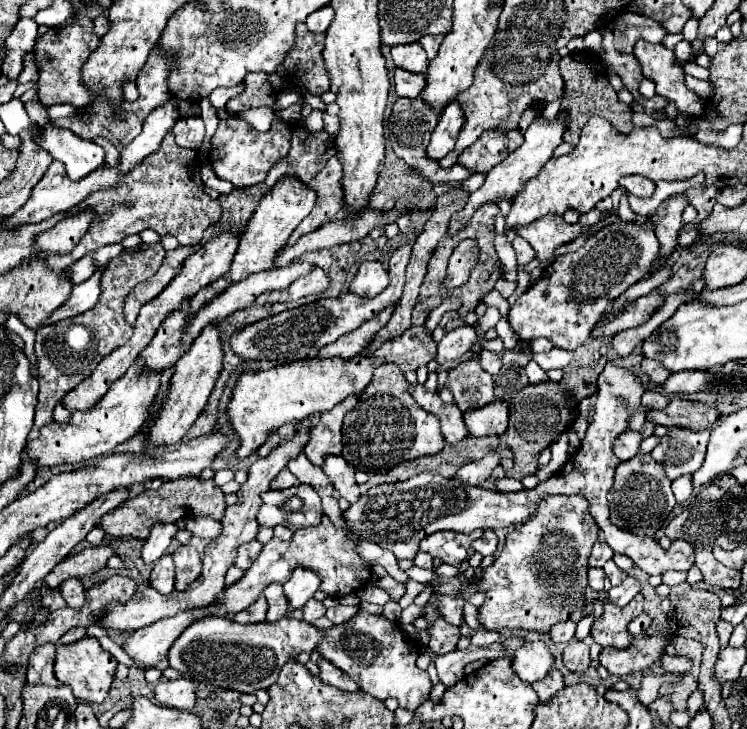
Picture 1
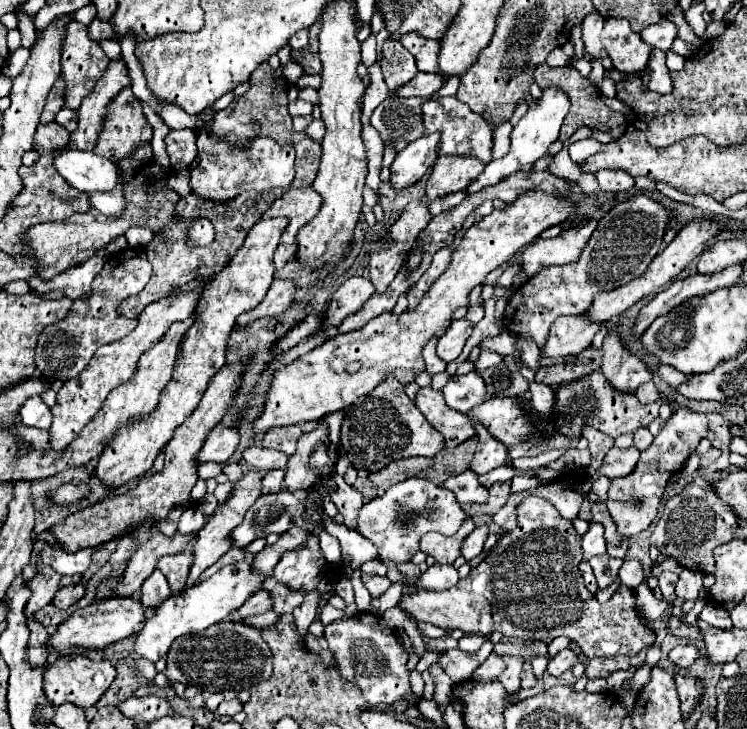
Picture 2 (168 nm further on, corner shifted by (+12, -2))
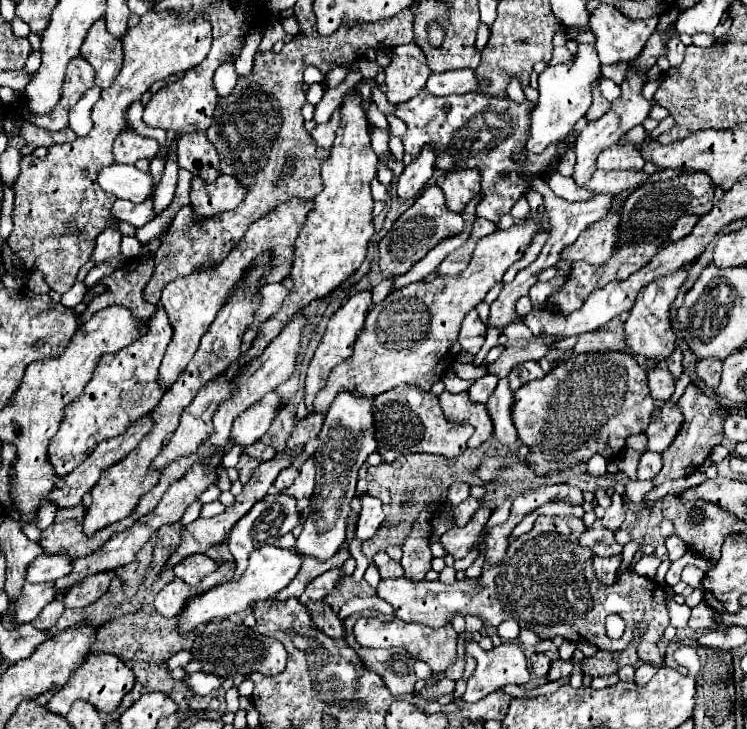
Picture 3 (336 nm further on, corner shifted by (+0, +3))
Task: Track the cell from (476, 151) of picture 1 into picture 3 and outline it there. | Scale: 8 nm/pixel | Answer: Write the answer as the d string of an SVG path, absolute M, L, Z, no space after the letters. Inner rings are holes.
M456 171L448 173L442 191L446 197L446 207L452 213L462 213L464 207L480 193L480 173L476 171Z

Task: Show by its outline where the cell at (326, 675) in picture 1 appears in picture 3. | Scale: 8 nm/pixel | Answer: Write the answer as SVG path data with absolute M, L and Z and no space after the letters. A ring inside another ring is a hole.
M310 601L306 603L314 623L326 633L328 637L346 637L344 623L338 619L338 615L332 611L332 607L326 601Z

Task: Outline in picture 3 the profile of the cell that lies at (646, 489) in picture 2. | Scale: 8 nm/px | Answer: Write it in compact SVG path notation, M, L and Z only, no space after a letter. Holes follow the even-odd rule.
M690 383L686 387L686 391L678 399L678 403L684 413L684 429L680 429L680 437L676 437L672 447L668 447L668 451L662 453L664 467L658 473L658 477L654 479L654 485L662 485L668 479L680 479L680 477L694 473L710 457L712 449L716 445L720 445L724 439L724 417L722 417L724 405L722 403L718 403L716 399L702 393L694 383Z

